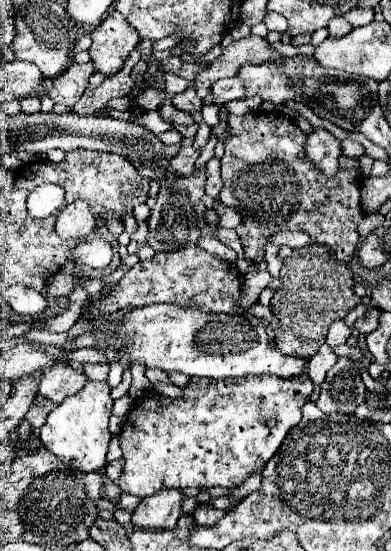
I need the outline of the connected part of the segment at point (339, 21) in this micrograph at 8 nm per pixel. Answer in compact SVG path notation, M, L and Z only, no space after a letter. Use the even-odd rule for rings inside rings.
M335 18L329 22L327 30L329 30L331 38L341 38L341 36L347 36L351 32L351 26L343 18Z

